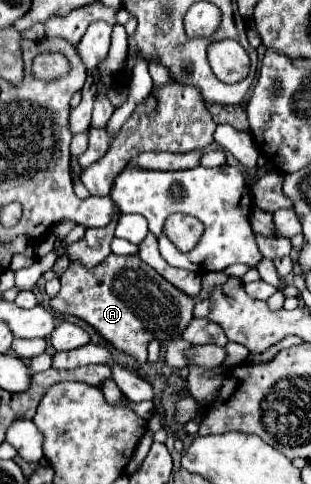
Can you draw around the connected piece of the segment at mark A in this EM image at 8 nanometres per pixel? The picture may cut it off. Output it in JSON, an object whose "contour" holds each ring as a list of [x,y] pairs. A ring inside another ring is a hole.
{"contour":[[[110,254],[94,270],[82,270],[82,266],[74,264],[68,266],[60,278],[62,290],[54,300],[50,300],[50,308],[58,314],[70,314],[88,322],[116,350],[132,356],[138,364],[144,364],[148,344],[152,340],[162,344],[176,340],[192,320],[194,306],[227,280],[221,271],[207,272],[202,278],[200,294],[188,296],[164,280],[138,256]]]}

